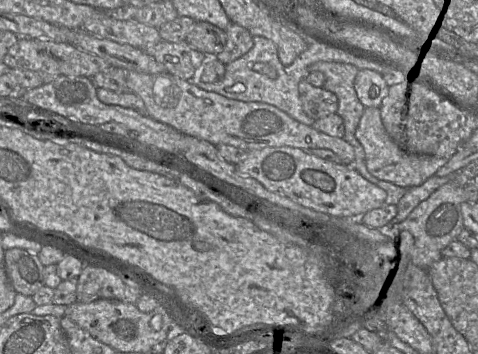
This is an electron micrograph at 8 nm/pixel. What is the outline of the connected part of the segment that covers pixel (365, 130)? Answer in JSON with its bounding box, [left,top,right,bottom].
[355,107,448,188]

